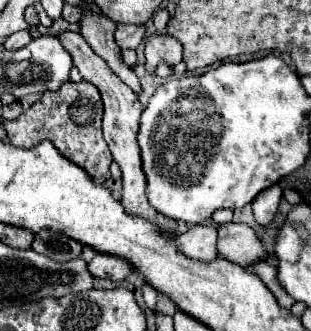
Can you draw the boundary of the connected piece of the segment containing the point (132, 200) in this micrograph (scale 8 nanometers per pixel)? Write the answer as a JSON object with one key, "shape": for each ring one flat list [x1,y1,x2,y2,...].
{"shape":[[59,32,57,38,65,44,65,50,73,56,73,64,77,66,79,74,83,76,83,80,95,84,101,92,103,98,103,106,105,106,105,114,103,114,103,136,105,142,113,154,113,160,119,164,121,172,123,172,123,196,121,196,121,204,125,208,125,212,133,214,133,216,141,216,145,220,149,220,151,224,155,224,157,228,161,228,169,238,177,236,177,222,157,214,151,204,147,202,145,196,145,172,141,172,141,150,137,148,137,132,139,132,139,118,143,112,143,106,137,98,137,94,121,82,121,78,117,74,111,72,111,68,105,64,105,60,101,60,101,56,97,56,89,44,85,44,85,38,77,32]]}

